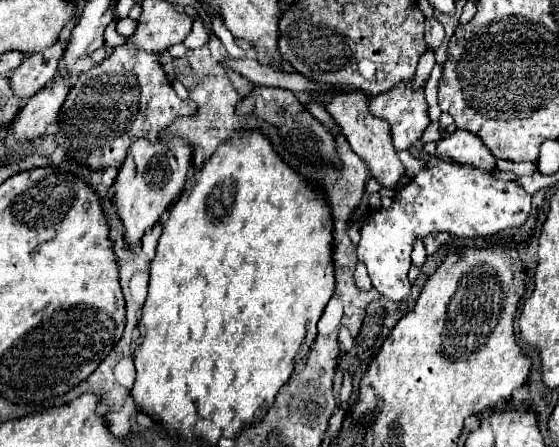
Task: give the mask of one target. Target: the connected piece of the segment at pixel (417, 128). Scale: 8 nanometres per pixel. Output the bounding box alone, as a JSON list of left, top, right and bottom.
[368,82,430,152]

